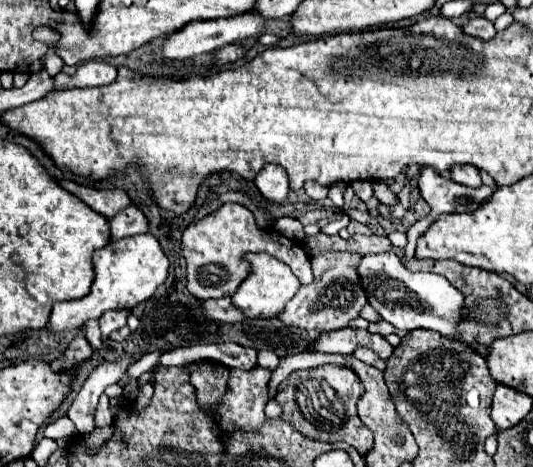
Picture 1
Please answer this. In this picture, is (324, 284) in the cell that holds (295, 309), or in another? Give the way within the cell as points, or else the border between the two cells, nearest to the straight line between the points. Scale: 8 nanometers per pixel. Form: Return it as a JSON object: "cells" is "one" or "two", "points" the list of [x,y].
{"cells":"one","points":[[301,296]]}

